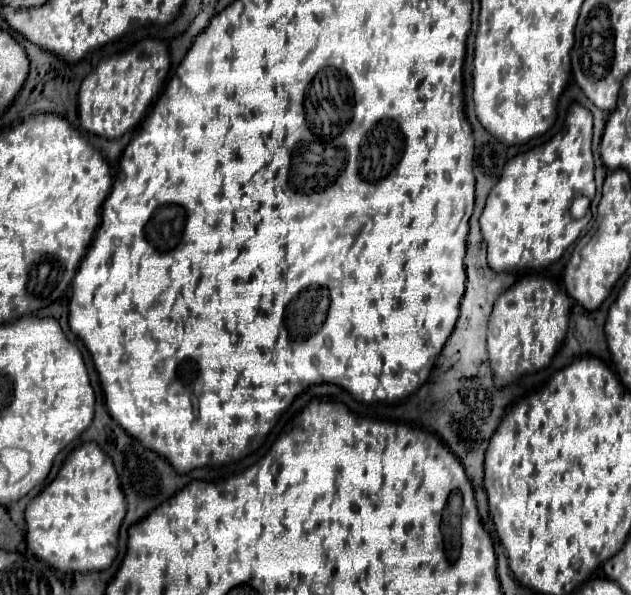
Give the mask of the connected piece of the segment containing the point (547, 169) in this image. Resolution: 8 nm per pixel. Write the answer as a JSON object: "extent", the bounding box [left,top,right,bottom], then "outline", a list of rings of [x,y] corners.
{"extent":[480,106,596,272],"outline":[[[572,106],[564,128],[550,142],[508,160],[480,216],[488,264],[494,272],[544,270],[560,260],[564,250],[580,236],[592,216],[576,220],[570,214],[570,204],[576,196],[594,200],[596,186],[590,144],[592,114],[582,106]]]}

